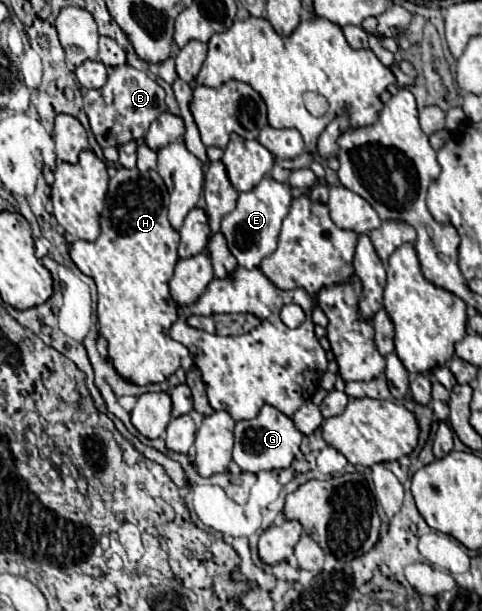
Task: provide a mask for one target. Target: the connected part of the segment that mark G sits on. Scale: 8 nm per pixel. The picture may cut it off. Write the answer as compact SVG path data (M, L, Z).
M266 404L260 414L252 420L240 420L234 428L234 462L246 472L260 472L260 470L280 470L288 468L294 460L294 454L300 448L302 432L294 426L292 418L276 410L274 406Z

